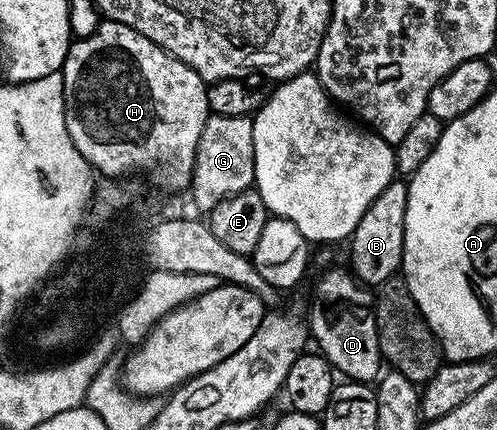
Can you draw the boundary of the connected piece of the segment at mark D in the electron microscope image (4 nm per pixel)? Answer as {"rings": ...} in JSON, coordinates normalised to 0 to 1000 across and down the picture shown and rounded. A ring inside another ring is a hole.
{"rings":[[[706,628],[660,630],[636,658],[628,677],[628,726],[616,733],[616,751],[624,763],[626,786],[636,788],[642,823],[650,826],[678,865],[684,863],[694,884],[746,893],[767,870],[769,828],[761,802],[761,765],[757,728],[748,712],[753,686],[734,660],[726,658]]]}

